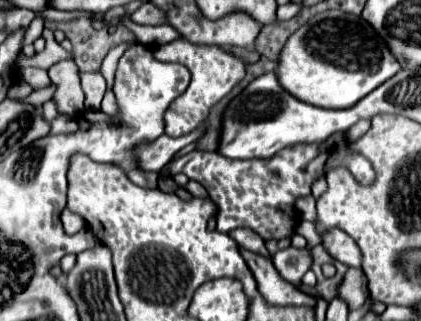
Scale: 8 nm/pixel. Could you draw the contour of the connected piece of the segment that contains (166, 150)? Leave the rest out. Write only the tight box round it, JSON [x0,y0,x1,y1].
[136,127,206,172]

